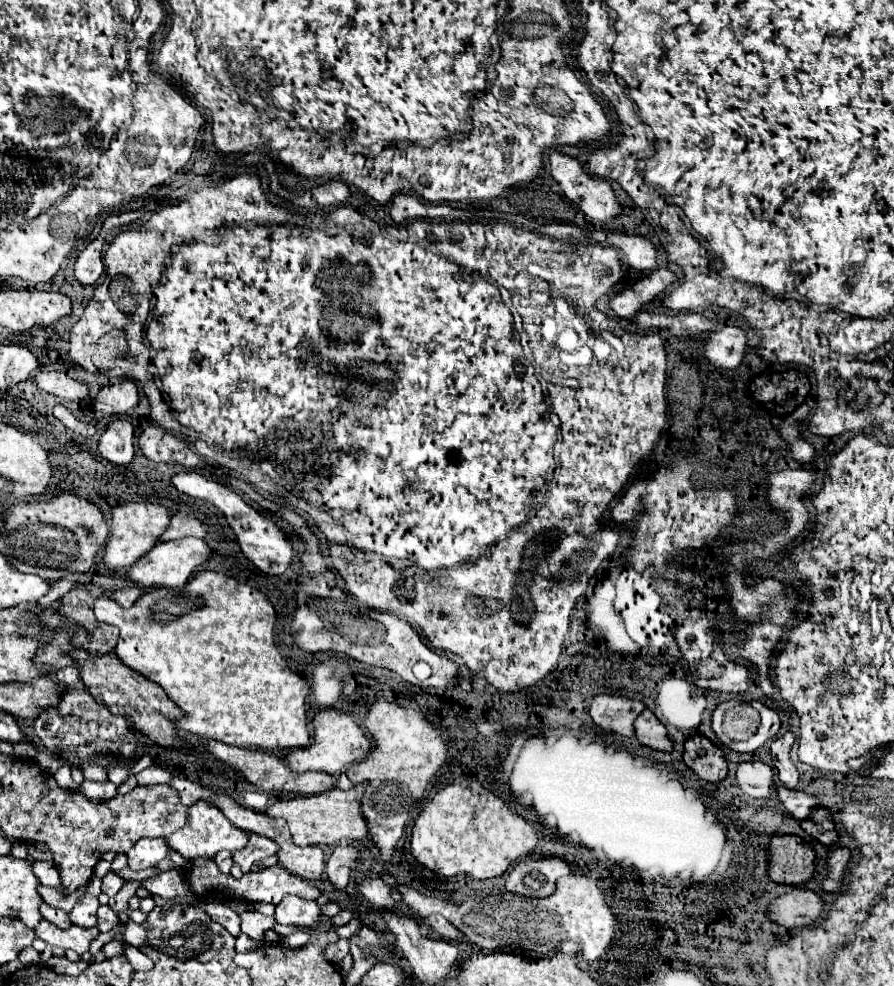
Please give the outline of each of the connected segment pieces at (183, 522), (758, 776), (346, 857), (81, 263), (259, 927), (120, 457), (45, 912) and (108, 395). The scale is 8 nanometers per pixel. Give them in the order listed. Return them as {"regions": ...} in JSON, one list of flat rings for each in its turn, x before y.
{"regions":[[[178,512,178,514,174,514,170,518,168,528,160,536,160,542,168,542,168,540,176,540,176,538,186,538,186,536,204,538,206,536,206,528,200,524,200,520,194,514]],[[742,762,736,770,736,786,752,798,768,798,774,784,774,772,764,762]],[[338,846,338,848,332,850,332,854,326,862,326,876,336,890,346,888,346,884,350,880,350,874,352,874,352,862,356,862,358,856,360,854,354,846,346,846,346,848]],[[90,244,80,252,80,256,76,260,74,276,82,286,88,286,88,284,96,284,102,274,104,274,102,250,98,246]],[[244,912,242,914,242,932,248,934,252,940,262,942,264,932,274,926,274,918,266,918,258,912]],[[112,420,98,440,98,452,112,464,128,464,134,458,134,428,128,420]],[[42,904,42,906,40,906,40,914,42,914,42,918,46,918,48,922,52,922,54,926,60,926,60,928,68,928,68,926,70,926,68,914,62,912,60,908,54,908,54,906,46,906,46,904]],[[116,382,110,386,100,388,96,400,92,402,92,412,96,420,116,416,116,414,126,414,138,404,138,388,134,382]]]}

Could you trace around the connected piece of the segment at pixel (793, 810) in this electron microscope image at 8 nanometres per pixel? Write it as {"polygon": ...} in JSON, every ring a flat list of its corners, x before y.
{"polygon":[[778,786,776,792,784,806,784,812,796,820,806,820,806,816,810,814,810,808,818,806,818,800,806,792,796,792,786,786]]}

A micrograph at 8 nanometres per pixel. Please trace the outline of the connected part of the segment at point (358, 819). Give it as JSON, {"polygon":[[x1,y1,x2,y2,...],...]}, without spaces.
{"polygon":[[358,784,350,790,332,788,328,792,314,794,314,796,278,798,270,808,264,810,264,814,272,816,272,818,284,818,290,826,292,842,296,846,350,844,354,840,362,840,368,836,366,820,362,818,362,812,360,812,360,794,364,788,366,788,366,784]]}

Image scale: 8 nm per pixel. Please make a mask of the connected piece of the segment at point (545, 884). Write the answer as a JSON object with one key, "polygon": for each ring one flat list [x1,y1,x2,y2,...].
{"polygon":[[526,858,514,864,504,888,526,898,542,898,550,896,550,892,554,892,556,880,566,874,570,874,570,866,560,858]]}

